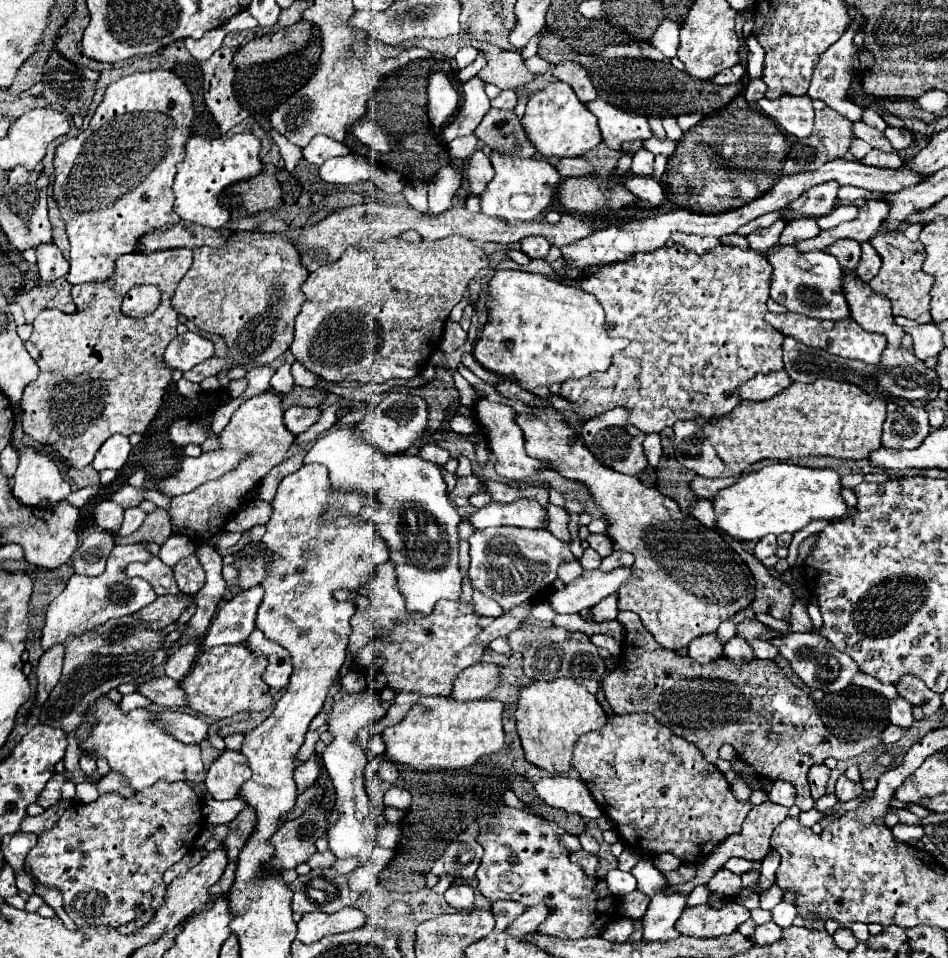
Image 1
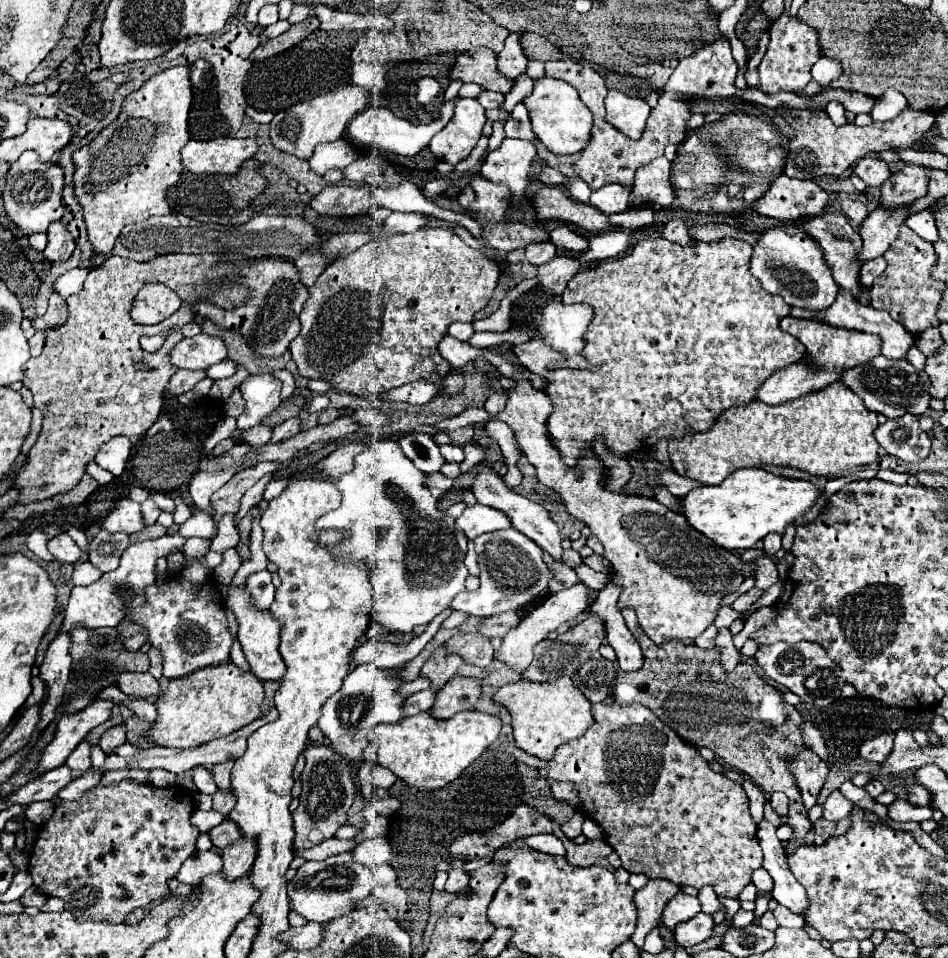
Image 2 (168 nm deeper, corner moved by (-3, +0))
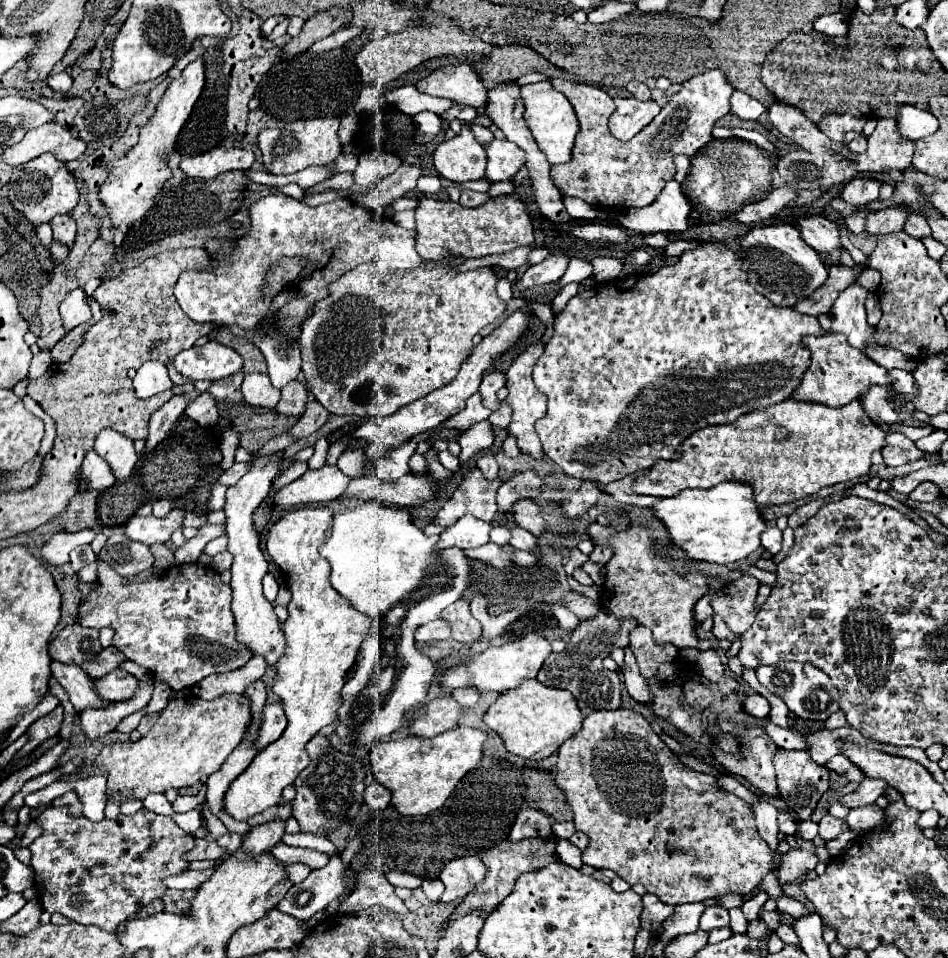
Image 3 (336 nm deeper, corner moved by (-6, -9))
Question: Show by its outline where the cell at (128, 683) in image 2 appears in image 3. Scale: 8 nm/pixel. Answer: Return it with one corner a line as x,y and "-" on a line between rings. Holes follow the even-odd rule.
117,668
107,676
95,680
95,688
101,698
109,702
123,702
129,700
129,696
139,690
139,680
127,674
123,668

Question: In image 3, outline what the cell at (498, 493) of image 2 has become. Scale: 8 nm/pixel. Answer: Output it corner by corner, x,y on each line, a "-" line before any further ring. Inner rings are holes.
487,454
487,456
481,456
481,458
477,460
477,468
483,472
483,476
485,476
487,480
495,480
495,478
497,478
499,466
497,466
497,460
495,460
495,456
491,456
491,454

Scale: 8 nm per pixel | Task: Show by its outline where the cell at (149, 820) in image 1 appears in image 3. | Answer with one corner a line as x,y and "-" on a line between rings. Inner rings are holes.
61,806
61,808
47,808
39,818
37,818
37,824
43,828
43,834
29,846
31,852
33,852
33,858
31,858
31,866
33,866
33,872
35,872
35,890
39,894
39,900
41,900
41,906
43,910
47,912
61,912
65,918
73,920
73,922
79,922
79,924
93,924
93,926
99,926
107,932
117,932
117,926
127,922
139,908
151,904
153,900
161,898
163,892
167,890
165,886
165,878
169,876
175,876
175,874
181,874
187,870
189,862
183,860
183,856
191,850
191,846
195,846
195,838
187,832
183,832
175,820
171,816
161,816
161,814
155,814
155,812
149,812
147,808
141,808
139,812
135,812
133,816
127,816
127,814
119,814
115,820
107,820
103,818
101,822
91,822
89,818
85,816
71,816
69,814
69,806

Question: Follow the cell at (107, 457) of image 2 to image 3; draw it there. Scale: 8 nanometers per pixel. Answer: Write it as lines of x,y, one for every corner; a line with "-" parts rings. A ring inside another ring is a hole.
103,430
97,436
93,450
109,464
117,482
129,478
129,474
139,458
133,448
133,440
119,432
113,432
113,430

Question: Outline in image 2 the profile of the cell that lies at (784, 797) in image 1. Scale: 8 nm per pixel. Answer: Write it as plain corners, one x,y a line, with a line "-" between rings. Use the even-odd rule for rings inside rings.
772,793
772,797
770,797
770,805
772,805
772,809
774,809
780,817
784,817
784,815
788,813
788,797
786,797
786,795

